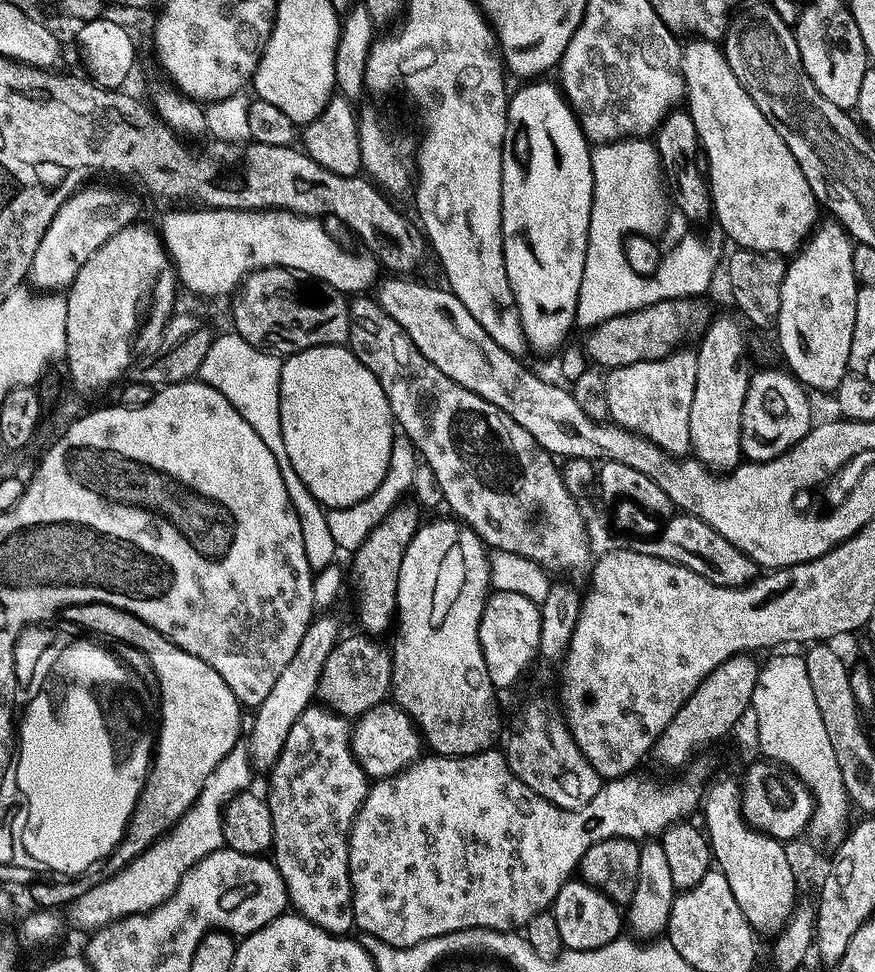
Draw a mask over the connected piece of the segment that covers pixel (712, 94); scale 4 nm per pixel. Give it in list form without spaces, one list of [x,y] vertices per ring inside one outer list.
[[[699,38],[684,51],[684,87],[686,89],[686,112],[697,127],[697,136],[703,155],[708,155],[706,176],[711,185],[714,219],[720,228],[733,240],[737,249],[775,254],[780,258],[792,258],[804,247],[821,219],[821,205],[816,199],[802,166],[790,154],[790,146],[782,142],[782,134],[758,110],[754,98],[746,94],[742,82],[734,78],[728,60],[724,57],[721,45],[711,40]]]

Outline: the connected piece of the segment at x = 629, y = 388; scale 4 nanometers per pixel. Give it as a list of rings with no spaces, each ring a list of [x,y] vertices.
[[[681,350],[664,360],[647,360],[634,366],[614,368],[606,376],[606,398],[611,423],[635,436],[645,436],[654,446],[673,458],[692,452],[690,409],[698,386],[696,352]]]

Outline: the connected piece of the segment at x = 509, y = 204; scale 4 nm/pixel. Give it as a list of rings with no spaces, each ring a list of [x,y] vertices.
[[[548,82],[525,83],[521,87],[524,89],[508,101],[511,158],[505,159],[502,170],[502,218],[506,274],[514,290],[528,347],[533,353],[559,353],[568,344],[568,335],[577,327],[576,311],[586,270],[591,208],[594,206],[593,149],[563,91],[555,83],[544,83]]]

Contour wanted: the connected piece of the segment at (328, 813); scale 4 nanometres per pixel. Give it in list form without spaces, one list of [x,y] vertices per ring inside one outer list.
[[[311,706],[301,714],[293,729],[290,730],[289,737],[286,738],[286,744],[282,748],[281,756],[277,760],[277,764],[270,771],[272,785],[266,791],[266,799],[270,806],[270,814],[274,818],[274,842],[272,843],[272,852],[274,853],[274,863],[276,869],[282,874],[282,878],[286,882],[286,890],[288,891],[288,903],[291,911],[297,916],[301,916],[306,922],[310,922],[314,926],[318,926],[322,930],[326,930],[331,936],[347,937],[348,931],[356,928],[356,915],[354,914],[354,906],[352,905],[352,879],[350,878],[350,838],[352,837],[352,823],[356,821],[356,816],[363,806],[364,800],[368,797],[370,787],[370,779],[364,772],[362,766],[356,761],[355,755],[352,753],[352,734],[353,725],[347,719],[337,712],[333,712],[331,708],[325,706]]]

